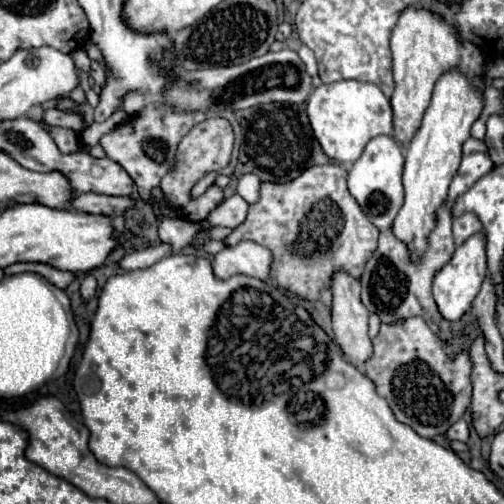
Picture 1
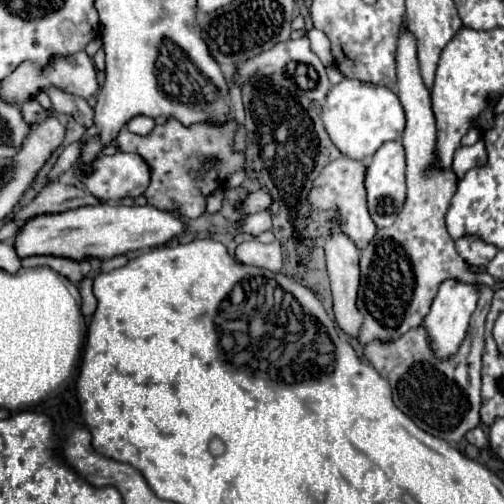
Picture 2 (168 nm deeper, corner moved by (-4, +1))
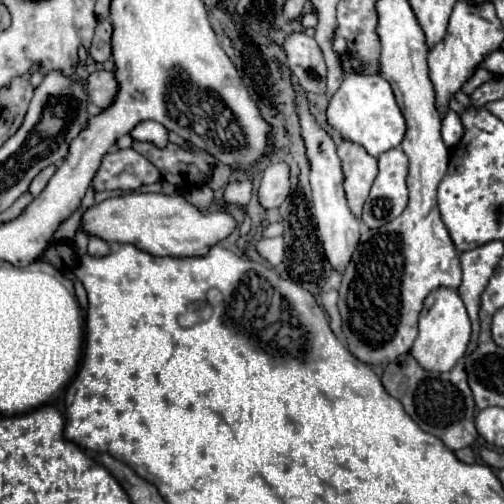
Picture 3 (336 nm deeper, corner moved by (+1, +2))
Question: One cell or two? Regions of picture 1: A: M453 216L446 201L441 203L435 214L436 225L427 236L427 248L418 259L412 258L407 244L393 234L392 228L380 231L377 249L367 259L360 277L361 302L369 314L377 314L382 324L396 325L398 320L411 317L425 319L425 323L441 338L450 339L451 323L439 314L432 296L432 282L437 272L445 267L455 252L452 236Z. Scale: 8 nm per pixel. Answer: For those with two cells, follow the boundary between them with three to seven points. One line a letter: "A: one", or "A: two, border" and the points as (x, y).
A: one

